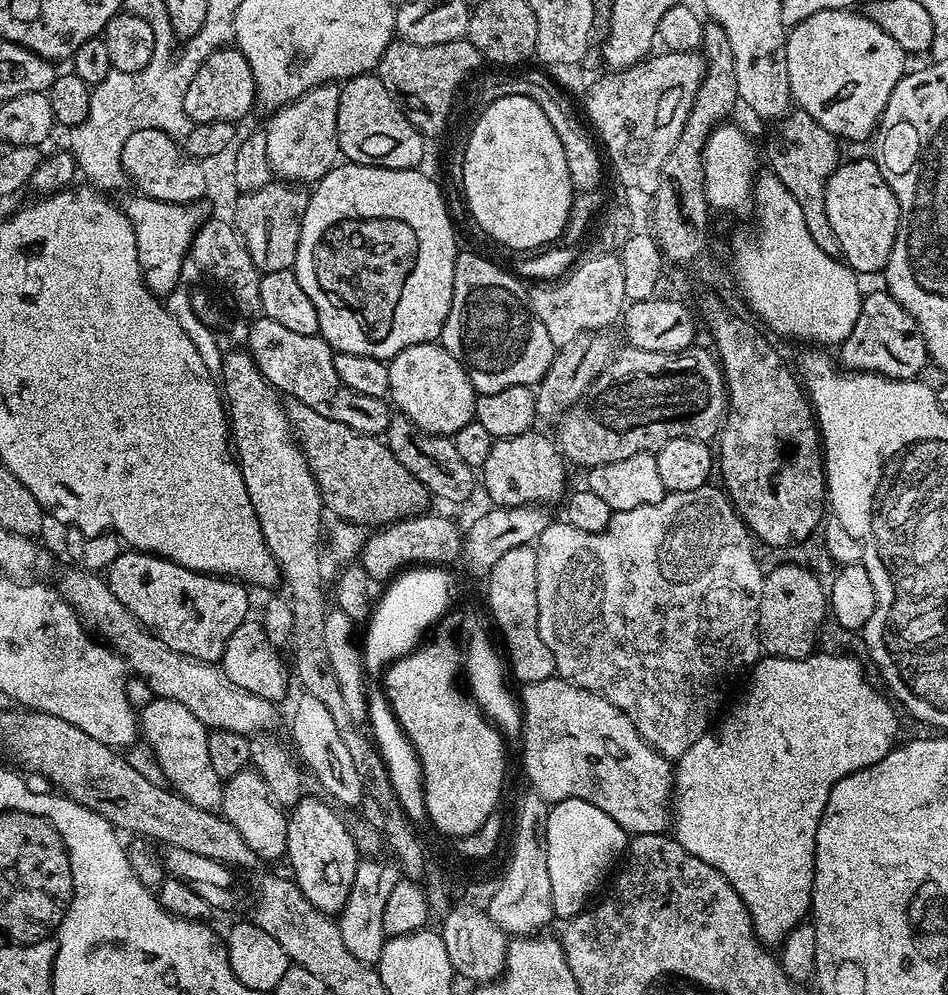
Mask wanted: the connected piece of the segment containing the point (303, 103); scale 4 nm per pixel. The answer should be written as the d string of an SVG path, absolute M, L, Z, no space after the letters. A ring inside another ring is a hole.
M336 82L308 88L297 100L283 104L269 115L272 117L263 129L266 134L266 154L270 154L270 166L281 181L312 186L330 169L336 167L340 156L338 146L340 89L341 85Z

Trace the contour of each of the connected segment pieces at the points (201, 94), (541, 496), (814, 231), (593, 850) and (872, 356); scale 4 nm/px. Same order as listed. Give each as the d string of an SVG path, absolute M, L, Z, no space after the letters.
M235 46L218 48L211 52L198 66L198 74L190 78L190 86L186 86L186 114L193 124L205 124L206 122L230 122L236 124L251 110L257 107L256 83L254 82L254 70L250 70L250 62Z
M533 430L493 443L482 469L482 488L488 491L491 503L502 508L548 506L551 500L559 501L565 495L564 467L566 461L557 441Z
M799 110L789 111L783 118L777 119L774 126L776 129L768 136L767 167L780 179L782 186L786 186L790 194L794 194L794 199L802 210L806 230L810 230L810 238L814 238L814 243L826 254L839 257L838 238L834 238L834 230L830 230L830 218L826 218L824 198L826 182L841 159L840 152L836 149L837 137L814 122L810 114Z
M557 800L549 807L548 821L544 823L544 849L550 870L552 914L557 921L567 922L589 907L600 879L611 870L616 859L617 863L625 855L629 839L629 833L610 814L602 814L590 802Z
M886 290L872 292L860 302L858 322L854 330L838 345L838 360L853 372L875 372L891 380L913 380L929 363L928 348L913 316Z

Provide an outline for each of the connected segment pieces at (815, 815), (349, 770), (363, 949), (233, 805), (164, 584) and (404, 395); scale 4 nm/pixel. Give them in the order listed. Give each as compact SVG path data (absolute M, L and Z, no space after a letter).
M823 650L801 660L765 655L756 661L748 678L748 689L741 694L740 701L728 713L725 711L719 717L720 725L718 725L718 720L715 727L705 732L702 738L698 738L698 742L694 742L690 746L690 750L686 750L686 754L682 754L675 761L674 815L671 817L670 824L673 829L676 827L674 838L682 847L690 850L690 854L694 854L694 858L702 858L702 862L714 866L714 870L718 870L726 878L726 882L730 882L730 886L734 886L734 890L748 908L753 926L756 927L756 939L768 946L779 946L784 943L784 935L787 932L794 930L794 926L805 923L812 907L812 879L816 865L816 831L820 825L826 802L830 798L830 790L842 778L846 778L866 766L874 766L874 762L878 762L887 752L892 751L897 743L896 712L892 709L893 701L883 691L880 693L864 677L863 666L852 656L831 656L830 653L823 652Z
M307 694L301 697L296 704L296 713L292 716L291 743L294 745L295 755L309 773L312 771L316 775L317 782L329 792L327 795L337 805L356 804L360 799L363 801L366 796L364 784L358 779L350 753L342 742L342 734L338 734L338 726L334 726L334 718L330 718L330 710L326 710L324 703L318 702L318 698Z
M364 858L356 866L354 882L350 886L350 894L346 894L346 906L338 914L338 923L342 942L358 962L379 965L384 949L384 927L382 926L382 910L386 910L386 902L394 886L402 878L402 873L395 859L376 860L380 858Z
M245 770L224 780L224 797L219 811L236 827L238 834L242 834L250 850L254 850L261 861L285 859L289 817L270 794L270 786L266 786L257 772Z
M121 551L119 558L106 569L106 579L114 598L118 598L134 618L138 618L170 650L188 656L194 662L223 661L230 634L234 634L234 630L238 630L238 626L242 626L250 616L249 589L241 581L195 572L186 566L178 566L173 560L155 556L153 552Z
M439 343L410 346L393 356L387 365L391 403L423 432L450 438L474 419L478 393L463 366Z

